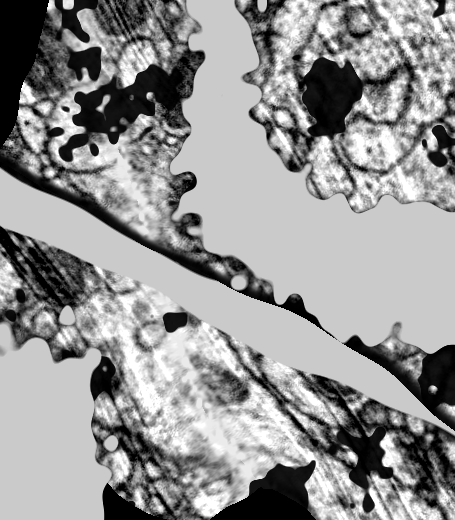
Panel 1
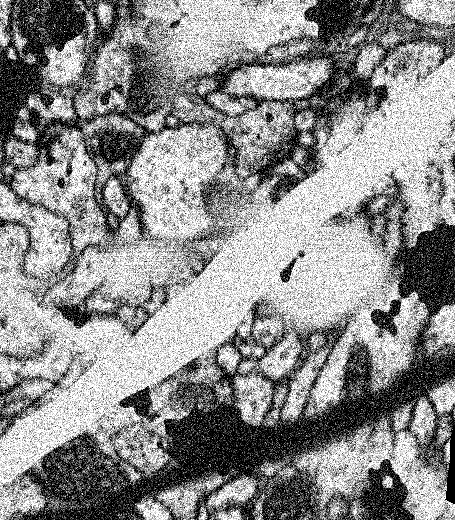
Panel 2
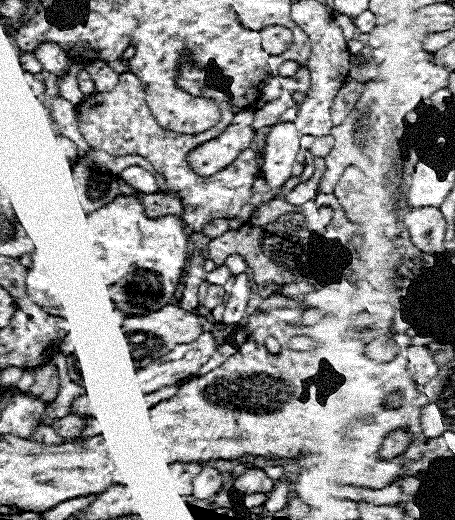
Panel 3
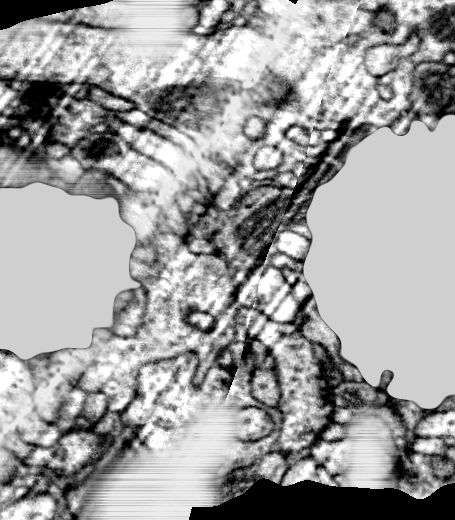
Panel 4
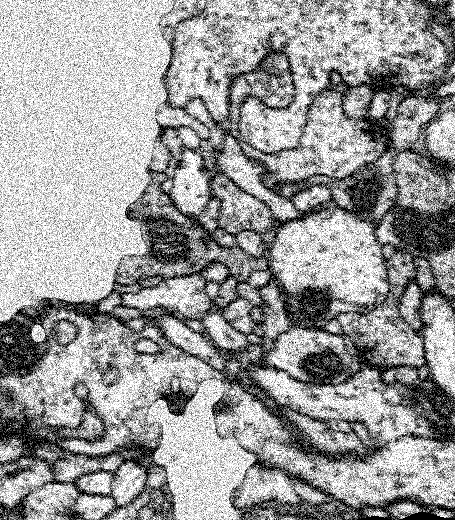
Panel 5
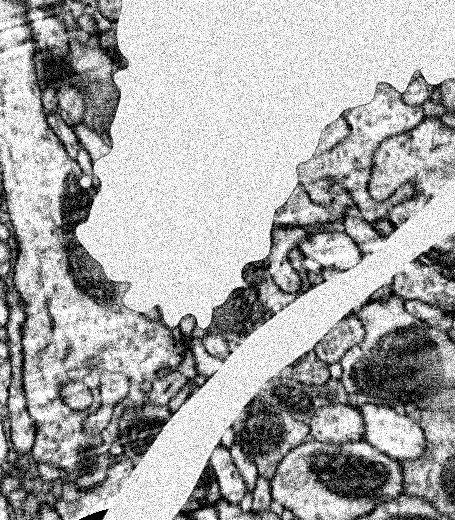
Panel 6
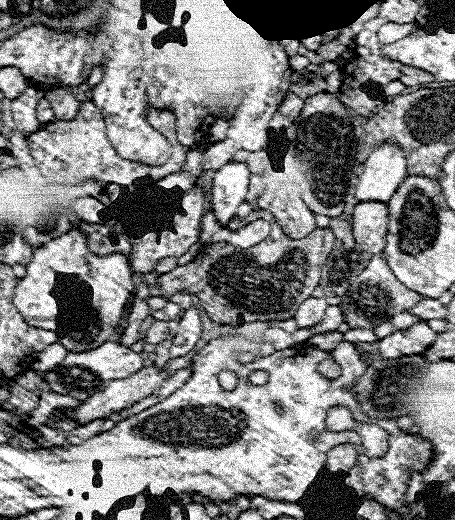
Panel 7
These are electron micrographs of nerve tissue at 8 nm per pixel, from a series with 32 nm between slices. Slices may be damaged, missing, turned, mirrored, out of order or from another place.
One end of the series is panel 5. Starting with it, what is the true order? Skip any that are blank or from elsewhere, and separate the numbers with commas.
5, 2, 1, 3, 7, 6, 4

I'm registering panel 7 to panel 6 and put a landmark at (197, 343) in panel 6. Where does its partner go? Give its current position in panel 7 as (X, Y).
(304, 331)

